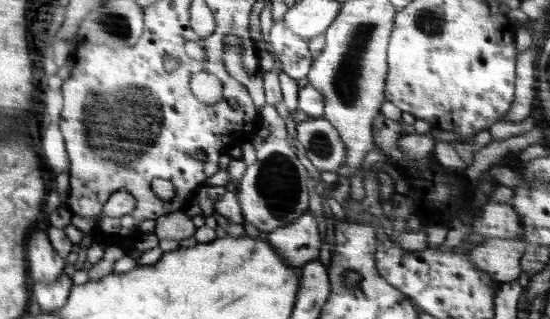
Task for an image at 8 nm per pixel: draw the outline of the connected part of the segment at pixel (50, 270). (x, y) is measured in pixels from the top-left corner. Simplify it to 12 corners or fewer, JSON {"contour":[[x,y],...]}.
{"contour":[[41,230],[29,242],[33,278],[55,282],[65,268]]}

